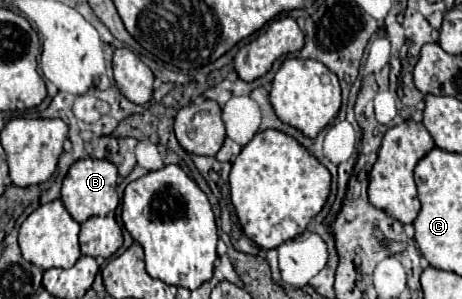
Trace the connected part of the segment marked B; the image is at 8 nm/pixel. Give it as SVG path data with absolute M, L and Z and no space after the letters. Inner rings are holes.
M79 159L71 165L61 187L61 201L69 215L83 223L93 215L113 215L119 205L117 195L117 167L105 159Z

